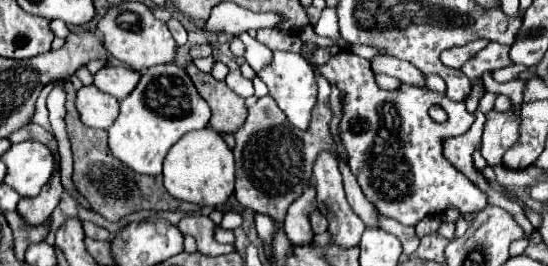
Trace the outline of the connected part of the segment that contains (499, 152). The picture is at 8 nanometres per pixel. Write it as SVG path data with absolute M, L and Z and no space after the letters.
M489 111L483 131L483 143L481 143L481 155L489 165L501 165L503 153L515 145L519 137L519 123L521 119L513 111L497 113Z

